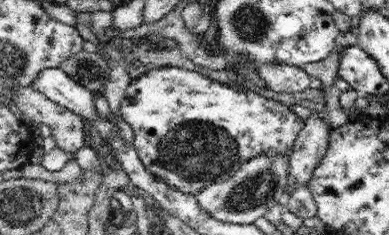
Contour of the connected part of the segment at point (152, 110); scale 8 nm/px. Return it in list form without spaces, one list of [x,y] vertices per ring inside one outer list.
[[[167,66],[148,71],[132,81],[125,90],[125,97],[121,100],[119,113],[133,129],[135,135],[132,144],[135,146],[136,155],[139,156],[140,163],[144,165],[144,168],[168,187],[193,196],[208,185],[230,180],[235,173],[239,172],[243,164],[255,157],[287,157],[293,151],[298,133],[302,131],[303,124],[305,124],[305,120],[291,112],[291,108],[292,106],[267,99],[250,90],[239,90],[235,86],[211,80],[197,71],[187,71],[185,68]]]

